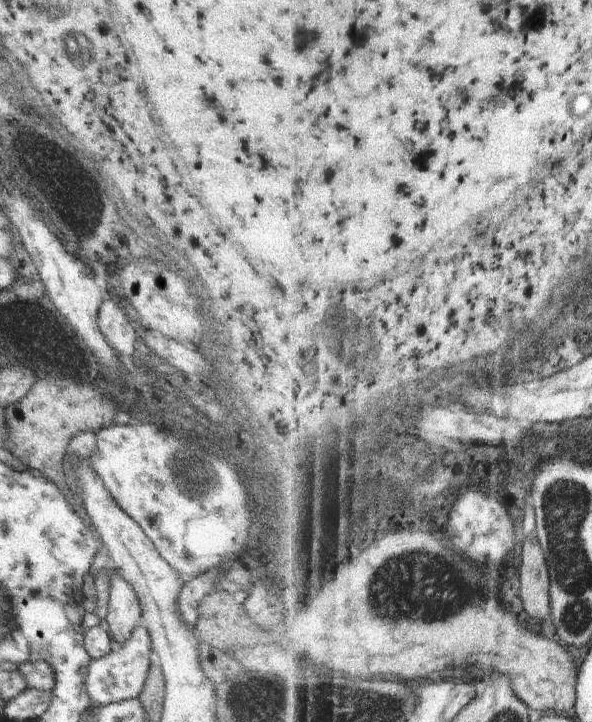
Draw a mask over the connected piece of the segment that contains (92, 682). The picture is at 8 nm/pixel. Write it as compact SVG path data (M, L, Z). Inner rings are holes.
M136 625L132 636L118 646L118 649L112 649L105 657L90 662L85 689L92 704L104 706L136 698L146 684L148 671L154 663L148 631L140 625Z

